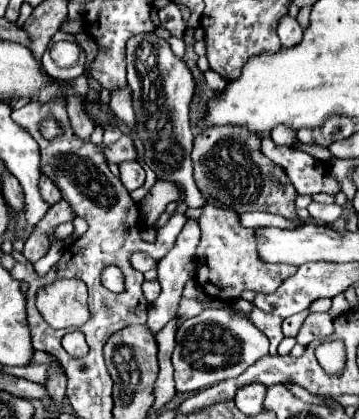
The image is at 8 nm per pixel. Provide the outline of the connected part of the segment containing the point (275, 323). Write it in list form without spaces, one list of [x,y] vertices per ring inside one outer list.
[[[257,307],[251,311],[249,319],[253,321],[255,327],[259,327],[269,337],[269,341],[271,341],[271,355],[277,355],[277,347],[279,347],[279,343],[283,339],[283,331],[281,331],[283,319],[275,317],[275,315],[269,315],[269,313],[263,313]]]

